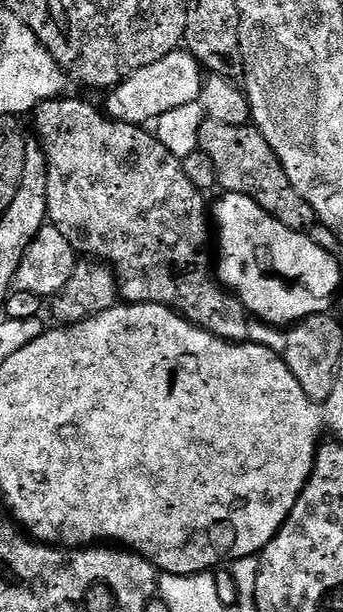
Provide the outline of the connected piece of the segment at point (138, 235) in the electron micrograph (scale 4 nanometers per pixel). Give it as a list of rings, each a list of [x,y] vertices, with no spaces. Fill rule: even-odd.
[[[60,97],[40,103],[33,112],[36,131],[34,131],[34,134],[42,143],[45,157],[48,159],[49,209],[47,210],[47,217],[50,226],[61,229],[61,233],[65,233],[65,237],[75,246],[75,250],[80,256],[90,257],[92,260],[106,263],[115,272],[115,280],[119,283],[120,296],[127,303],[160,303],[162,307],[168,307],[169,310],[176,311],[178,315],[182,315],[184,319],[188,319],[193,325],[213,333],[218,339],[224,339],[227,343],[248,342],[249,327],[252,320],[243,307],[243,302],[232,295],[212,274],[213,255],[212,252],[211,255],[207,252],[207,238],[210,235],[212,238],[213,235],[212,228],[209,226],[209,203],[203,200],[206,199],[204,192],[198,191],[193,185],[193,181],[189,181],[189,177],[185,177],[183,161],[173,153],[169,153],[169,149],[165,149],[165,145],[161,145],[161,141],[155,138],[150,130],[144,129],[142,126],[110,119],[98,106],[95,108],[93,104],[86,103],[83,99],[67,98]]]

